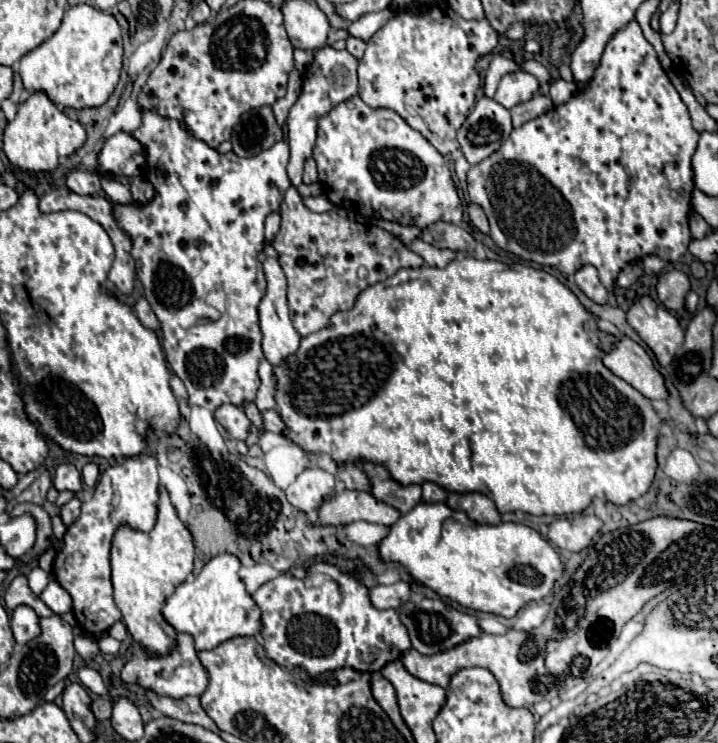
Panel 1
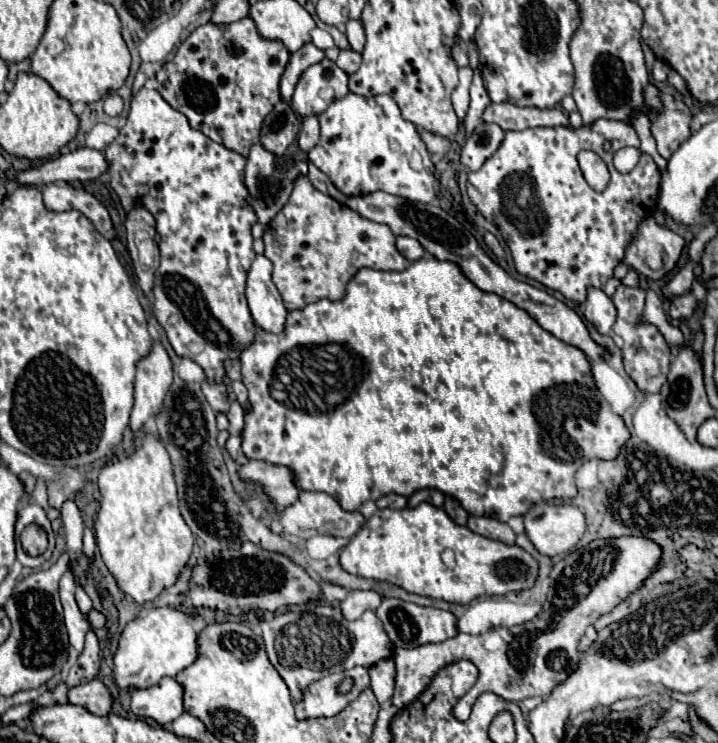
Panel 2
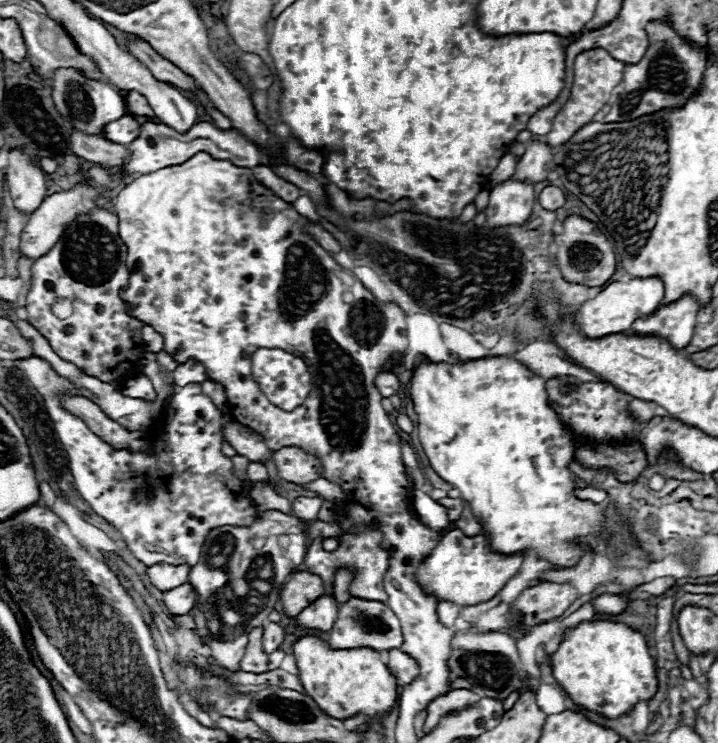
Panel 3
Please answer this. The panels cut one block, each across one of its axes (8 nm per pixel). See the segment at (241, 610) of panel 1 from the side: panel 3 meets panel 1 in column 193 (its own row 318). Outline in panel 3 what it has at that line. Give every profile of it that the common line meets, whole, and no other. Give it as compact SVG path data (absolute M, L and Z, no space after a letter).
M630 278L628 282L612 282L596 298L584 302L578 308L578 314L582 318L580 322L582 334L588 338L602 338L608 334L626 332L636 318L654 312L662 298L664 298L662 278Z

